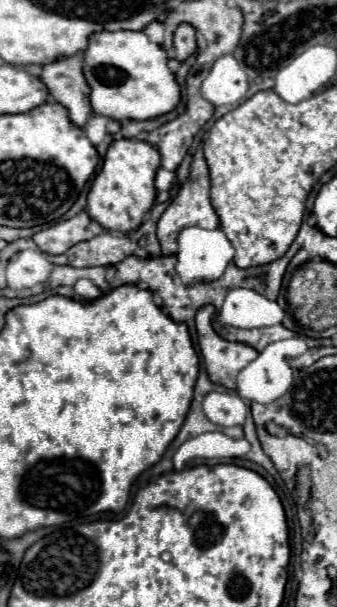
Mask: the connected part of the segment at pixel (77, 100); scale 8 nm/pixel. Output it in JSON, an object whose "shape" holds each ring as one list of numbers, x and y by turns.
{"shape":[[81,54,57,58,43,64,41,80,49,88,49,94,69,110,73,124,83,126,93,114,89,108,89,86,81,76]]}

